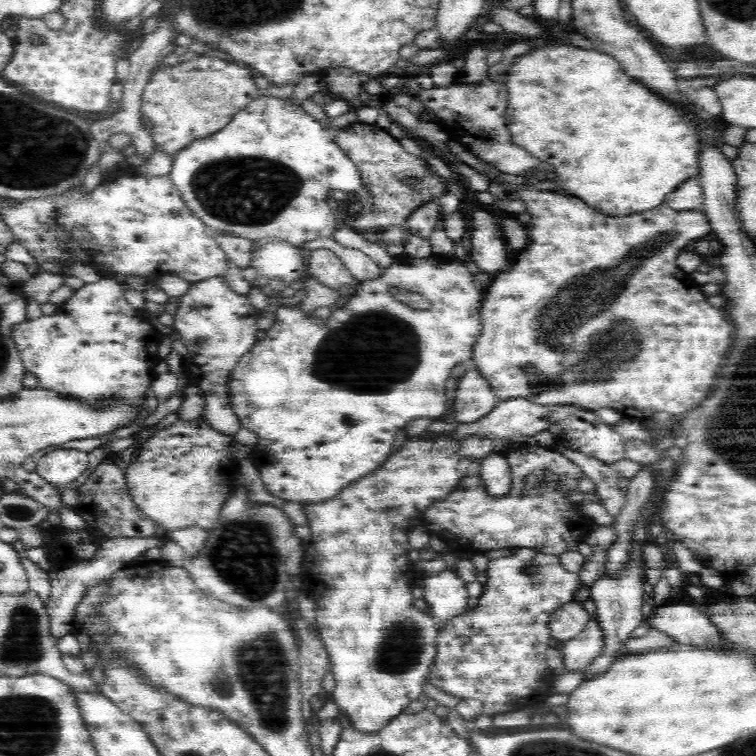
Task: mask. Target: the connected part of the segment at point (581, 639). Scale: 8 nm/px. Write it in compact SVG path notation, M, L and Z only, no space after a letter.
M595 614L587 628L570 641L563 642L561 651L565 670L569 672L585 669L596 657L600 656L604 648L604 633Z

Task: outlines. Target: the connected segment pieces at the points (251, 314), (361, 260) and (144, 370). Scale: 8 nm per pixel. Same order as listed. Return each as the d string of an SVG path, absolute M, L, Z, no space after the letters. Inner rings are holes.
M220 276L192 283L187 293L179 298L177 311L173 315L173 327L186 341L187 354L198 364L198 385L205 402L202 418L207 420L211 428L230 436L240 430L241 422L229 404L227 384L240 358L250 352L258 341L256 320L261 312L250 303L247 296L232 292L224 276Z
M332 236L320 238L313 241L313 248L326 248L340 257L346 269L359 281L368 281L376 279L382 275L382 268L376 265L374 261L365 252L342 246L336 242Z
M102 278L85 284L60 304L53 314L16 324L12 338L20 351L25 370L38 378L39 388L54 389L63 396L74 396L83 404L108 404L108 400L127 400L140 404L156 378L156 366L161 361L158 346L164 335L139 310L124 299L123 287L115 279Z

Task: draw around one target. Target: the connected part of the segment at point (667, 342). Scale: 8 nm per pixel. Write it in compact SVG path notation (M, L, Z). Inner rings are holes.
M448 142L449 150L456 152L456 157L462 163L465 163L472 169L486 174L489 183L497 182L503 186L510 186L514 194L518 194L520 200L526 202L528 206L527 213L531 216L528 224L528 242L524 252L518 256L518 262L514 268L508 272L502 272L498 278L494 278L492 286L488 288L486 298L483 298L481 304L480 318L482 330L480 336L476 339L473 346L471 357L474 358L474 364L477 371L483 375L484 380L491 384L494 394L499 400L510 400L510 398L525 398L530 402L548 406L552 404L572 404L588 410L598 410L598 408L614 408L622 414L624 418L636 418L637 421L646 420L658 412L666 412L672 416L682 416L691 411L710 394L712 382L716 380L718 366L727 354L729 347L733 342L735 326L733 322L728 322L724 312L718 310L718 307L710 306L708 300L700 290L701 286L694 282L674 282L674 266L680 250L690 247L693 241L700 238L713 237L712 227L708 222L708 217L700 209L678 211L668 207L665 203L654 209L642 213L630 213L628 216L611 216L603 210L598 210L595 206L586 204L582 198L576 196L564 196L556 194L556 191L544 191L536 189L526 189L522 182L519 184L506 183L496 179L496 170L488 170L486 166L480 164L467 148L460 144Z

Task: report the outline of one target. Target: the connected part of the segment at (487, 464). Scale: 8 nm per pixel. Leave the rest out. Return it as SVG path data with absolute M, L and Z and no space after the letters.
M507 453L484 457L479 476L490 495L504 496L510 492L513 486L511 467L510 456Z

